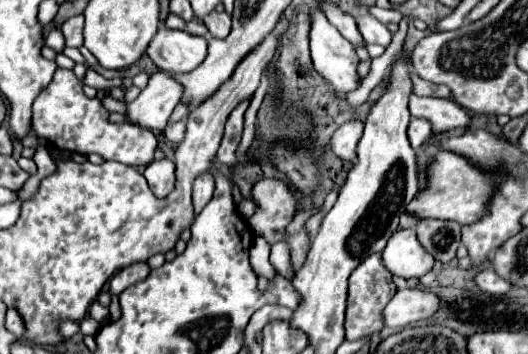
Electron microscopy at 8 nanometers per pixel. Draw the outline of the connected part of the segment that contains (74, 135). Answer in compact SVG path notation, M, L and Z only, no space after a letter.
M63 68L55 70L51 84L33 102L33 130L37 136L49 140L61 150L77 152L83 156L99 154L103 160L115 160L127 166L147 166L157 150L157 136L149 128L109 122L109 112L105 106L97 98L87 98L73 70Z

